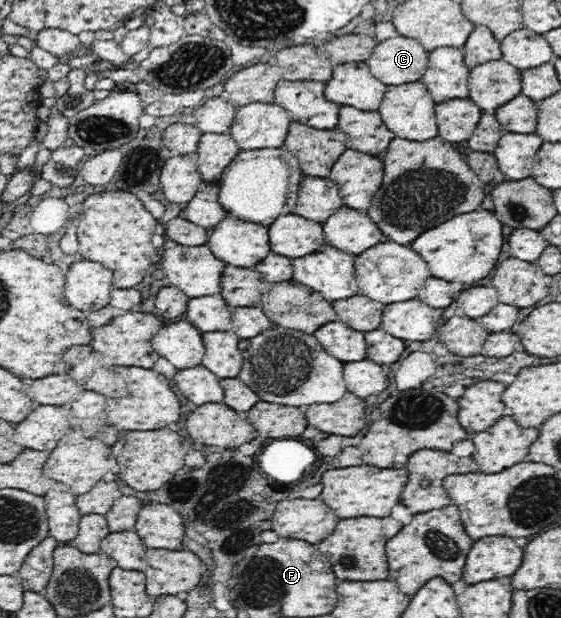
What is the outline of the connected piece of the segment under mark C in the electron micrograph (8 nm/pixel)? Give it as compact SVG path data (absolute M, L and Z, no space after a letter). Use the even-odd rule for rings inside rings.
M398 35L378 43L365 64L380 82L398 86L420 81L428 61L429 52L418 40Z

